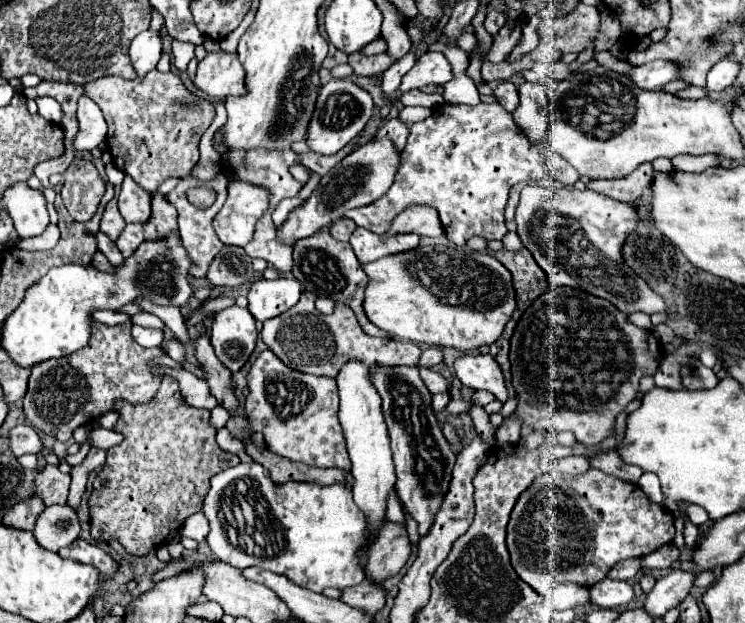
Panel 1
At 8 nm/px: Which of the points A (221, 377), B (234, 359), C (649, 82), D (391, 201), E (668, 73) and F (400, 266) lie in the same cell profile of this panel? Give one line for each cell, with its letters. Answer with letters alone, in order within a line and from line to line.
A
B
C E
D
F

